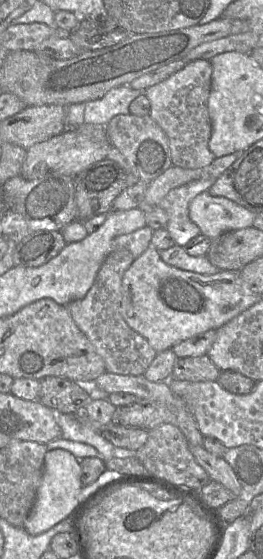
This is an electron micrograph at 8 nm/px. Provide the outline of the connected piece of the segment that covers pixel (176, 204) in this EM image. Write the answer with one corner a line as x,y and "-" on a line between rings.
206,178
189,182
169,191
160,202
159,206
168,216
166,230
176,245
184,247
191,239
201,234
198,226
189,218
189,204
196,196
208,191
215,181

